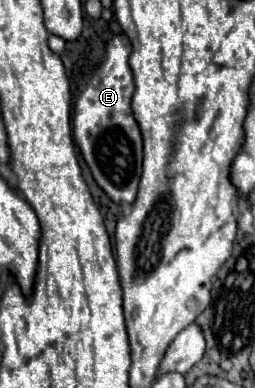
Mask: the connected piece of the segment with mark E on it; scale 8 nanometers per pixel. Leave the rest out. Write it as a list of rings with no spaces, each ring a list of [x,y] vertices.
[[[116,35],[108,41],[100,71],[90,77],[86,89],[78,95],[72,119],[74,141],[78,143],[80,153],[92,171],[92,177],[100,189],[118,205],[130,205],[136,199],[142,161],[142,135],[130,107],[134,93],[134,77],[128,65],[130,53],[132,45],[126,35]]]

